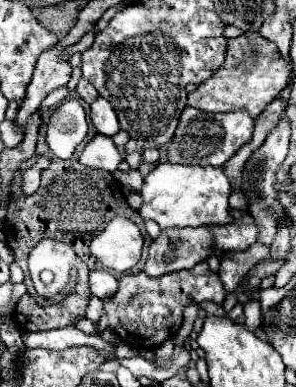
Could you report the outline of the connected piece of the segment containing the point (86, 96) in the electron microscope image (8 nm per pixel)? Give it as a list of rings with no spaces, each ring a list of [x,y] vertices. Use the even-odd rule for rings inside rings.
[[[80,78],[80,82],[78,82],[78,88],[76,88],[76,92],[80,94],[80,98],[84,100],[84,102],[94,102],[96,98],[98,98],[98,92],[94,90],[94,86],[90,84],[90,82],[86,82],[84,78]]]

